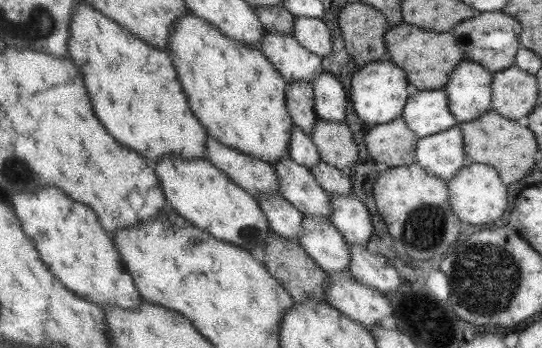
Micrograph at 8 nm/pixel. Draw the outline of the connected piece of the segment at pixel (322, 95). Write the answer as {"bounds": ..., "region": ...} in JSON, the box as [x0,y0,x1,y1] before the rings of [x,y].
{"bounds":[312,71,348,124],"region":[[[323,71],[312,80],[313,111],[320,120],[330,120],[338,124],[346,118],[348,98],[342,83],[330,73]]]}

